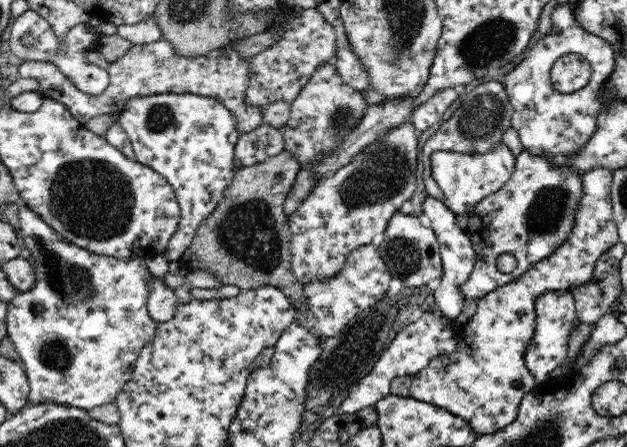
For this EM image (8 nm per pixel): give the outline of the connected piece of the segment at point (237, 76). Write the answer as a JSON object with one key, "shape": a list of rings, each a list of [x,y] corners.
{"shape":[[[162,38],[148,44],[135,44],[118,60],[107,61],[99,50],[90,51],[88,62],[97,63],[109,74],[109,85],[98,96],[92,96],[76,88],[60,69],[48,61],[24,61],[17,70],[19,78],[33,78],[38,81],[43,99],[51,98],[61,102],[76,120],[85,123],[100,114],[118,114],[124,110],[128,100],[136,96],[156,94],[197,94],[212,97],[224,103],[224,107],[234,115],[236,127],[241,133],[252,132],[264,123],[261,106],[252,106],[246,101],[246,88],[250,82],[250,58],[240,57],[236,51],[236,41],[224,47],[211,50],[205,56],[184,57],[178,55],[172,43]]]}

